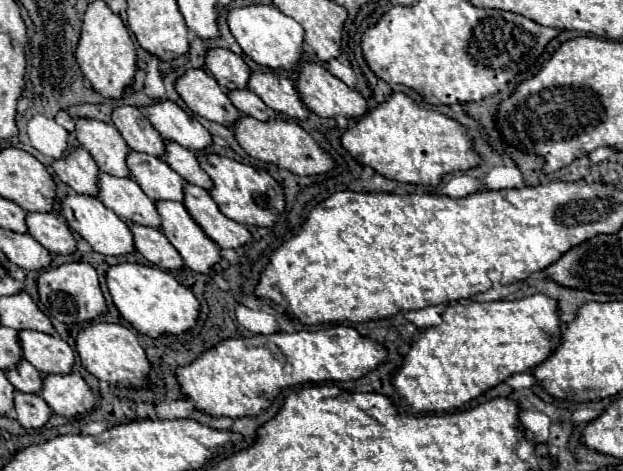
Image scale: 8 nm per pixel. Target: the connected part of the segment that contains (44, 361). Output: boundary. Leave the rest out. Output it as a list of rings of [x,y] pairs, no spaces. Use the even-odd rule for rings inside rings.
[[[34,330],[20,332],[24,358],[40,374],[70,374],[74,366],[74,350],[58,336],[48,336]]]

